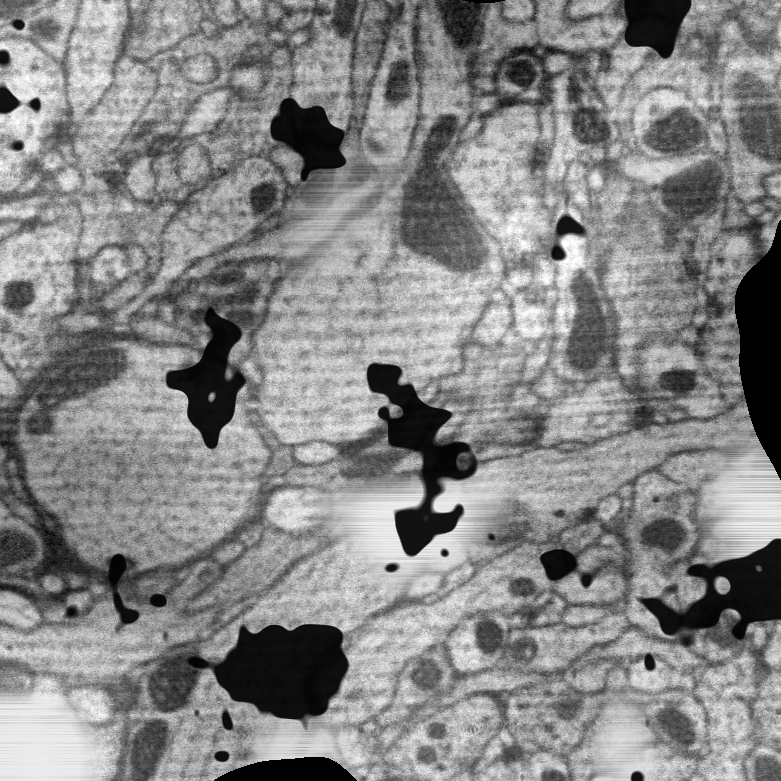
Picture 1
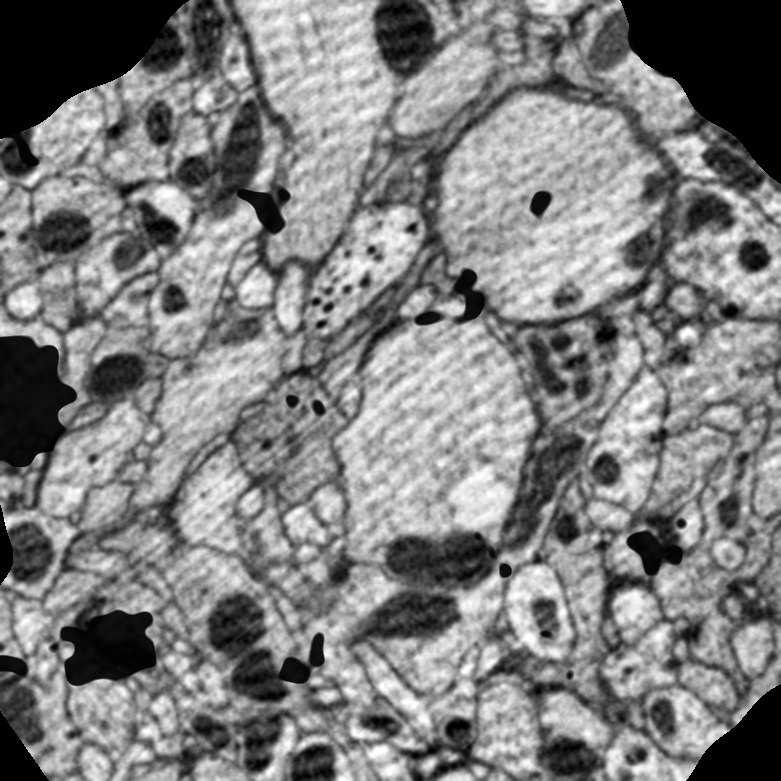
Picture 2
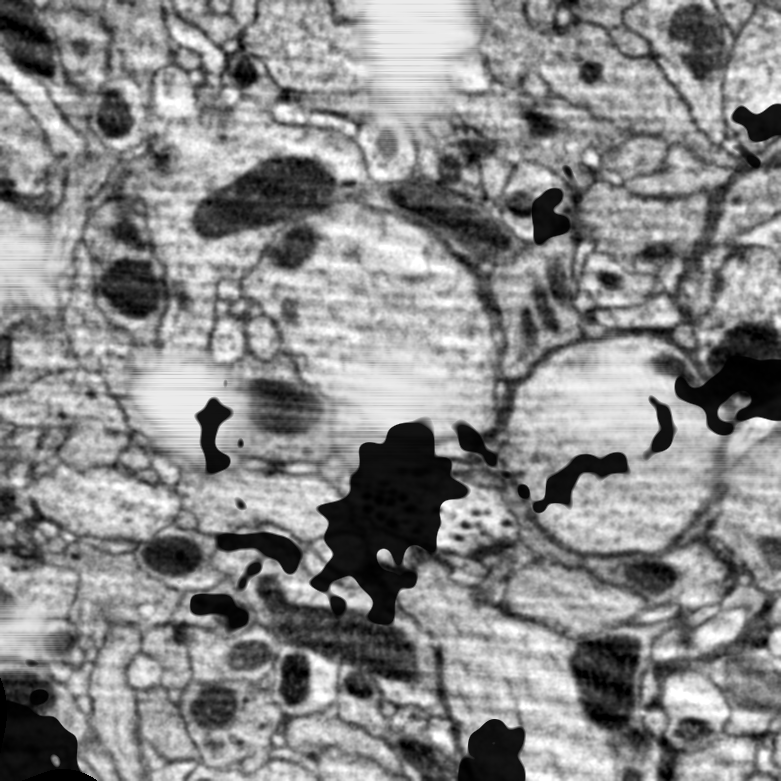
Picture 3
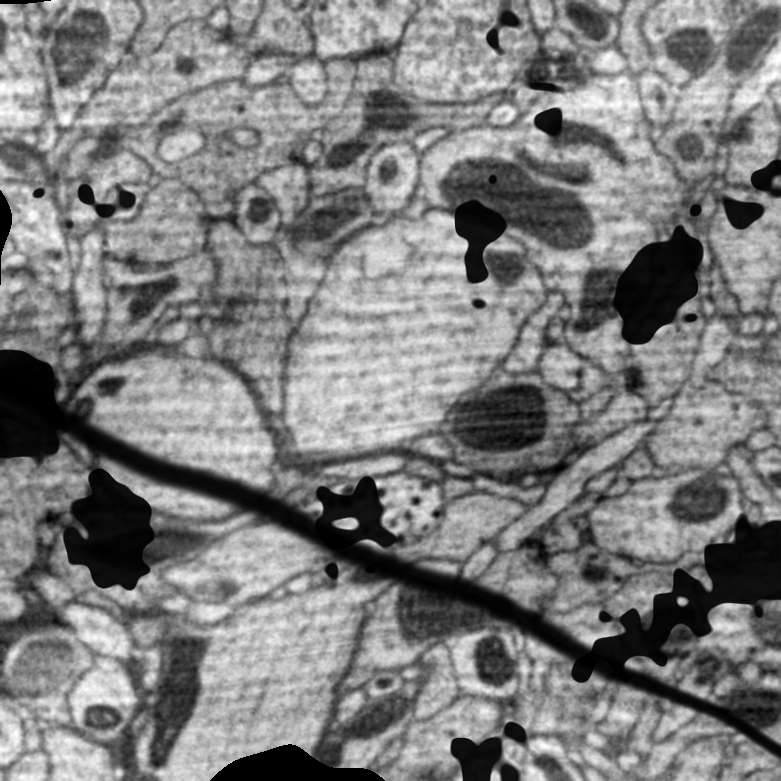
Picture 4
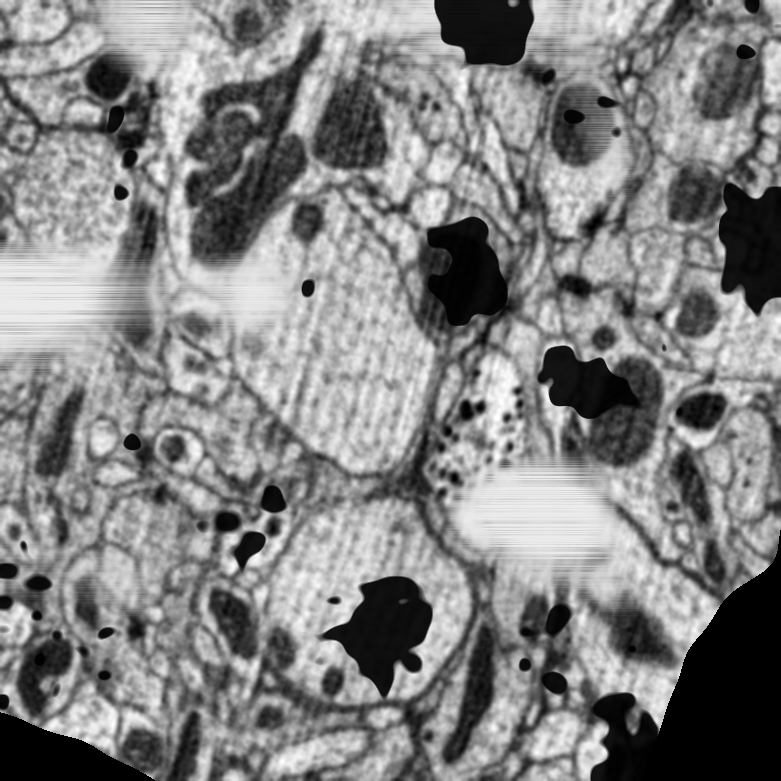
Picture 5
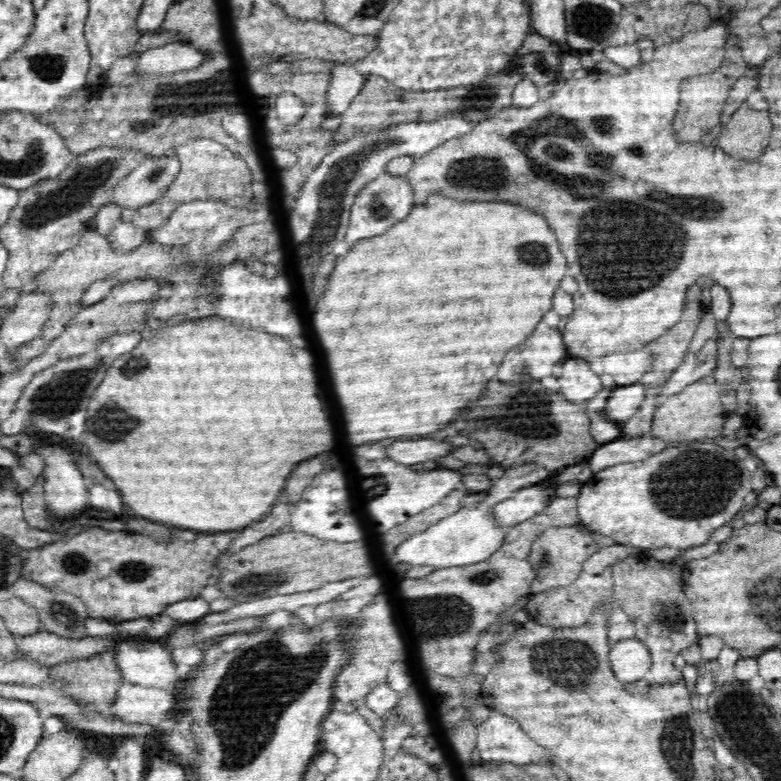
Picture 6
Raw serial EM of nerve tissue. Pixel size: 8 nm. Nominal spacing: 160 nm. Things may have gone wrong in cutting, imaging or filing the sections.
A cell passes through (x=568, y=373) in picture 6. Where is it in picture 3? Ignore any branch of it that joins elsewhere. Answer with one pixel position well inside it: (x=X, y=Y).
(x=227, y=342)

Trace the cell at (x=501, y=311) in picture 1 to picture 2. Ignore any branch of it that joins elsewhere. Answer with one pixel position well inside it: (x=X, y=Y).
(x=328, y=501)

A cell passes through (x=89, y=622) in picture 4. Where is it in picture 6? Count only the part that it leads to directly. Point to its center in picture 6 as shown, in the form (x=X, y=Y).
(x=142, y=663)

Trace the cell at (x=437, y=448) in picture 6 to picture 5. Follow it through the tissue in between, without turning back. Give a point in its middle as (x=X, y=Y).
(x=446, y=396)

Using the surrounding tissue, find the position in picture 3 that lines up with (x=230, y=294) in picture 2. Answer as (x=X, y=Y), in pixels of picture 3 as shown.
(x=313, y=561)

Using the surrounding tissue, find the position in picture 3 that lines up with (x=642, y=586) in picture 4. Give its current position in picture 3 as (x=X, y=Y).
(x=129, y=567)

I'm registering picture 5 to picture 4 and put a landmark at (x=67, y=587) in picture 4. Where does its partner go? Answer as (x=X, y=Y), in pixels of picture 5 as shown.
(x=485, y=774)

